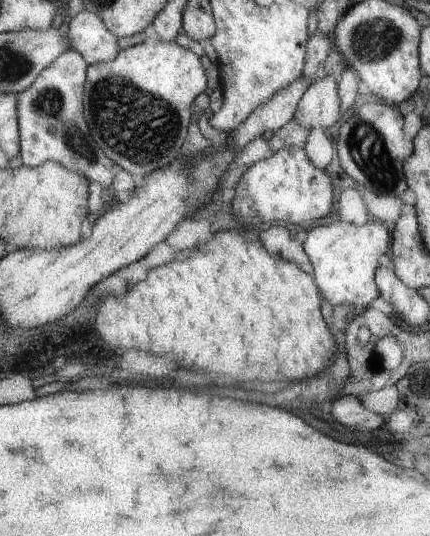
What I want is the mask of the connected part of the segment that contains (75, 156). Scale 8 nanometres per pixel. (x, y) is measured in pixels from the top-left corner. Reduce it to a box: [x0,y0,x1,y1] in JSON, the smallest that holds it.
[16,49,114,189]

